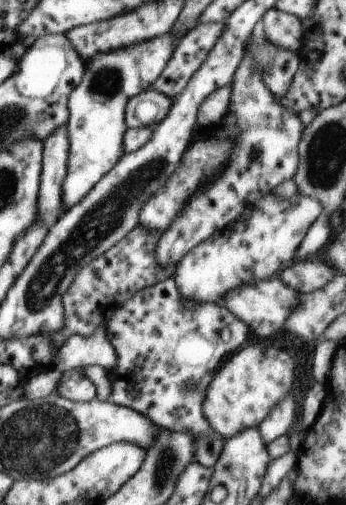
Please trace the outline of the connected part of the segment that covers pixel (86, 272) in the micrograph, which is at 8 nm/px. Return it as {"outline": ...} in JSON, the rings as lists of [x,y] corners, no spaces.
{"outline":[[[138,225],[132,229],[117,245],[86,265],[73,278],[73,283],[62,297],[65,323],[60,332],[47,334],[52,344],[59,349],[72,335],[89,337],[96,327],[105,326],[113,314],[137,290],[162,282],[173,277],[175,267],[161,267],[155,257],[155,247],[163,233]]]}

